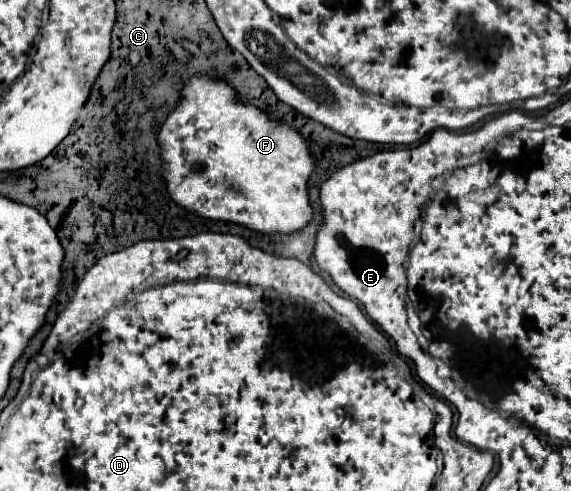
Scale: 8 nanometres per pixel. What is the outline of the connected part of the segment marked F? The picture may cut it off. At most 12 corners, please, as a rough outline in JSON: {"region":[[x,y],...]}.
{"region":[[191,78],[159,132],[189,212],[289,234],[313,214],[301,134]]}

